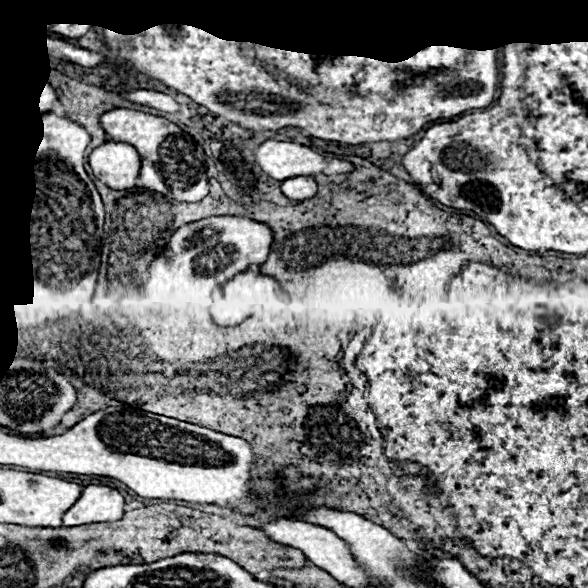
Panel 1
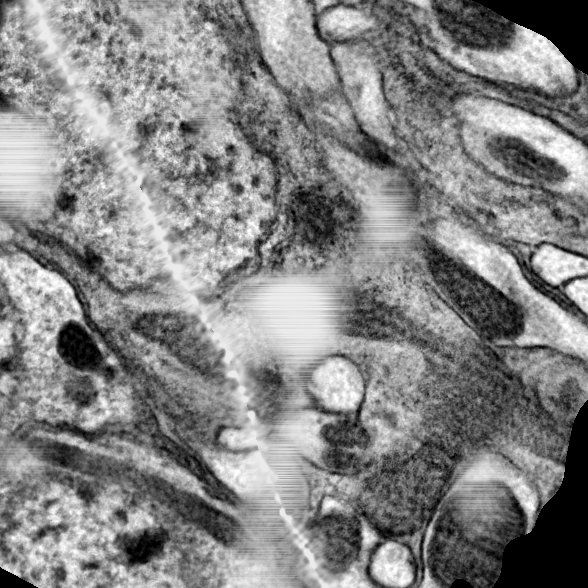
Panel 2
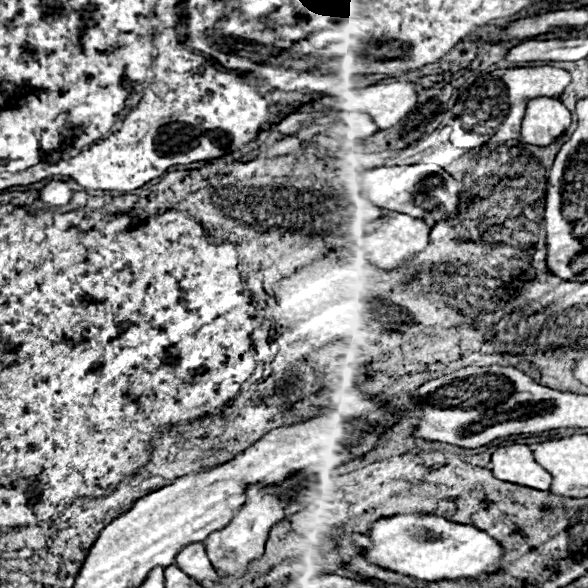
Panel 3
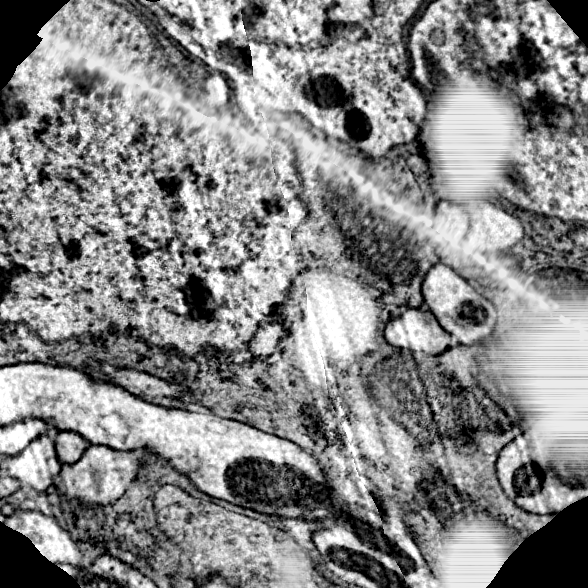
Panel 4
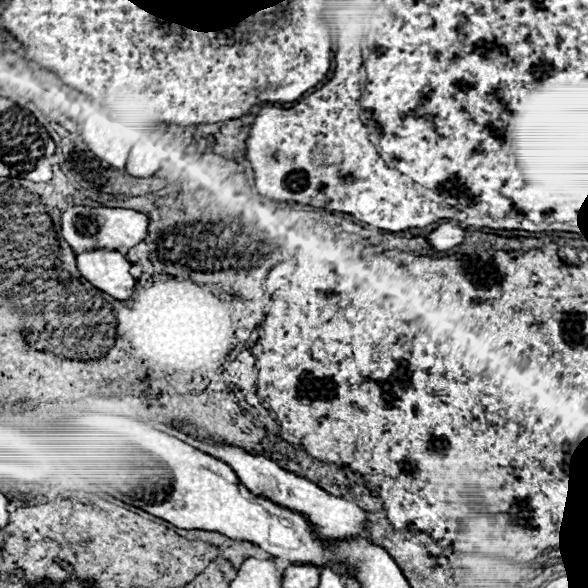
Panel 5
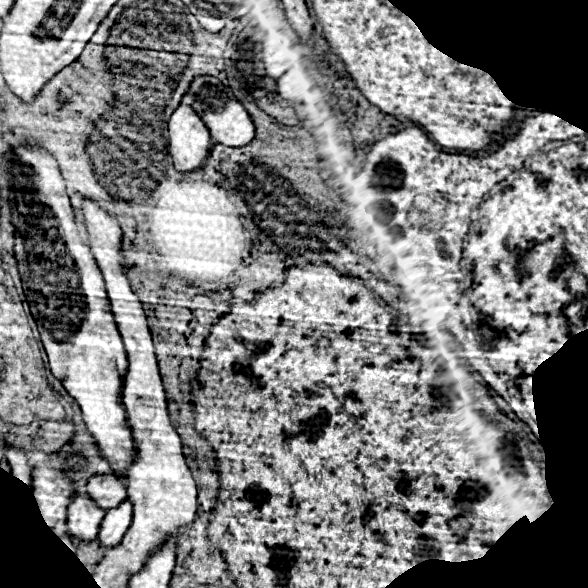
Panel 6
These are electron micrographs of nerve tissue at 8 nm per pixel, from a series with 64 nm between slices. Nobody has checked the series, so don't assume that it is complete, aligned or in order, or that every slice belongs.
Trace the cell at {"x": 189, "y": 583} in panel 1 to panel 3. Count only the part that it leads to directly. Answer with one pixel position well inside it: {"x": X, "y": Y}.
{"x": 423, "y": 547}

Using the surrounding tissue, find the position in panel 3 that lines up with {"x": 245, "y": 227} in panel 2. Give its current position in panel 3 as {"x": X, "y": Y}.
{"x": 232, "y": 342}

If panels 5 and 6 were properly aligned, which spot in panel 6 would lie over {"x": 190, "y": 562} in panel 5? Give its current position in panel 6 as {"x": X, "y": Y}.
{"x": 36, "y": 405}

